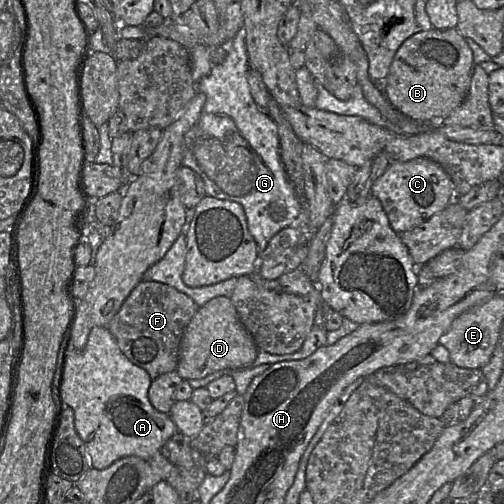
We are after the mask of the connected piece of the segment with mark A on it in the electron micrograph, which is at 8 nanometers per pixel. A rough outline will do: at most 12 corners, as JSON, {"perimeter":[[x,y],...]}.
{"perimeter":[[107,327],[68,343],[60,394],[91,468],[178,433]]}

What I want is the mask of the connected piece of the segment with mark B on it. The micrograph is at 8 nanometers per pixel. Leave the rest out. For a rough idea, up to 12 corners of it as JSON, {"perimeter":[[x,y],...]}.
{"perimeter":[[455,28],[415,33],[382,90],[416,122],[466,98],[473,53]]}

